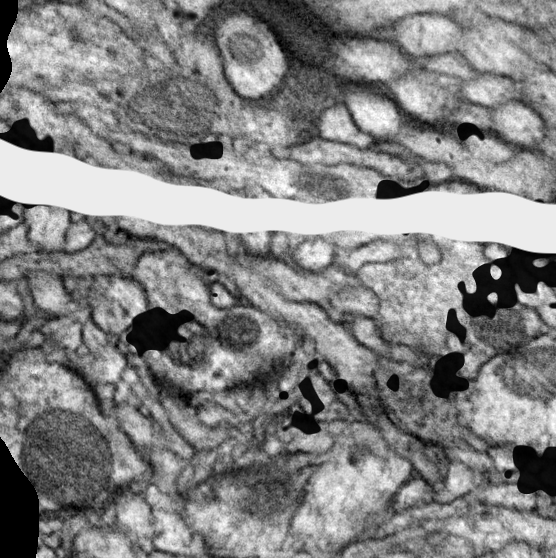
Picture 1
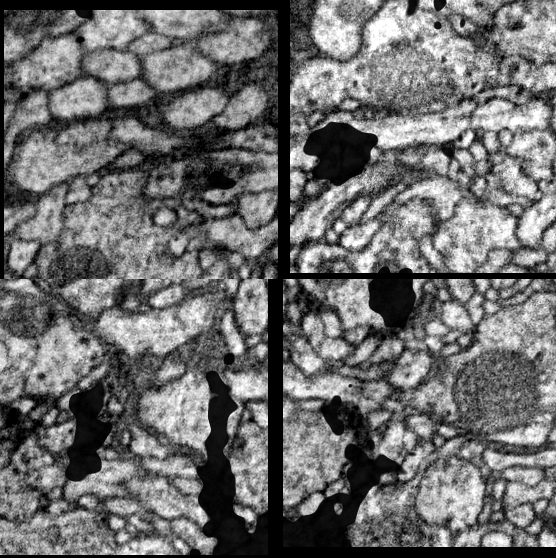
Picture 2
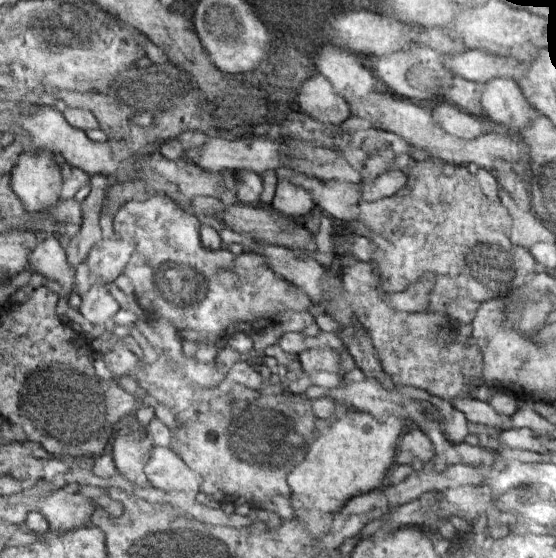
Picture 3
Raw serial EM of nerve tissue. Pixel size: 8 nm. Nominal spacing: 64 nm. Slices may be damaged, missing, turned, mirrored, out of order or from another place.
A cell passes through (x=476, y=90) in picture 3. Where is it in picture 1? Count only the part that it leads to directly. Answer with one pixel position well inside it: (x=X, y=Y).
(x=468, y=116)

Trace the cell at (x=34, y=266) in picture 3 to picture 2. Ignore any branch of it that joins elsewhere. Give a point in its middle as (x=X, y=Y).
(x=535, y=218)

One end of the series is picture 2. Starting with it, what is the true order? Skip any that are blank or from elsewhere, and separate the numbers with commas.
2, 1, 3

